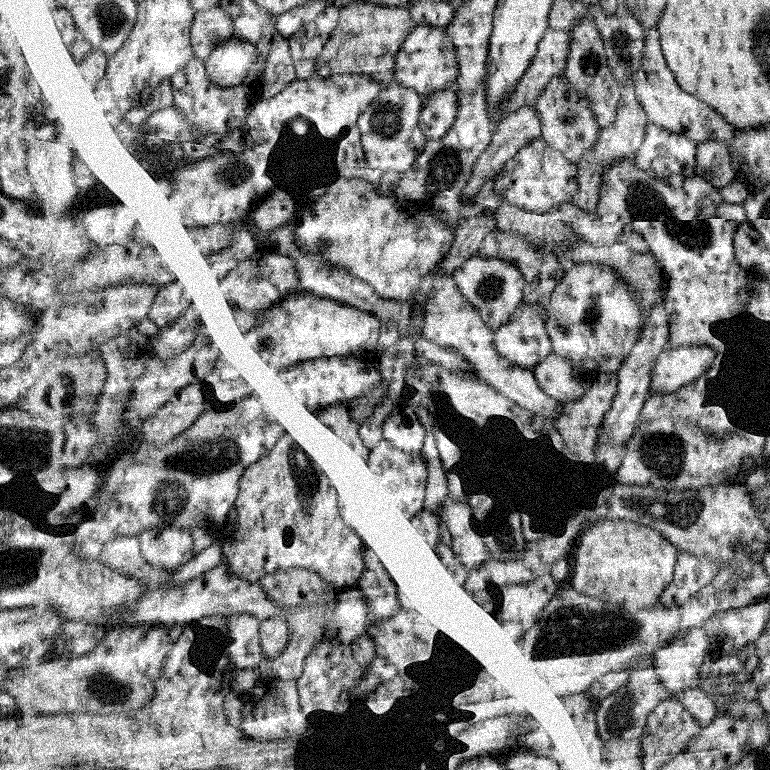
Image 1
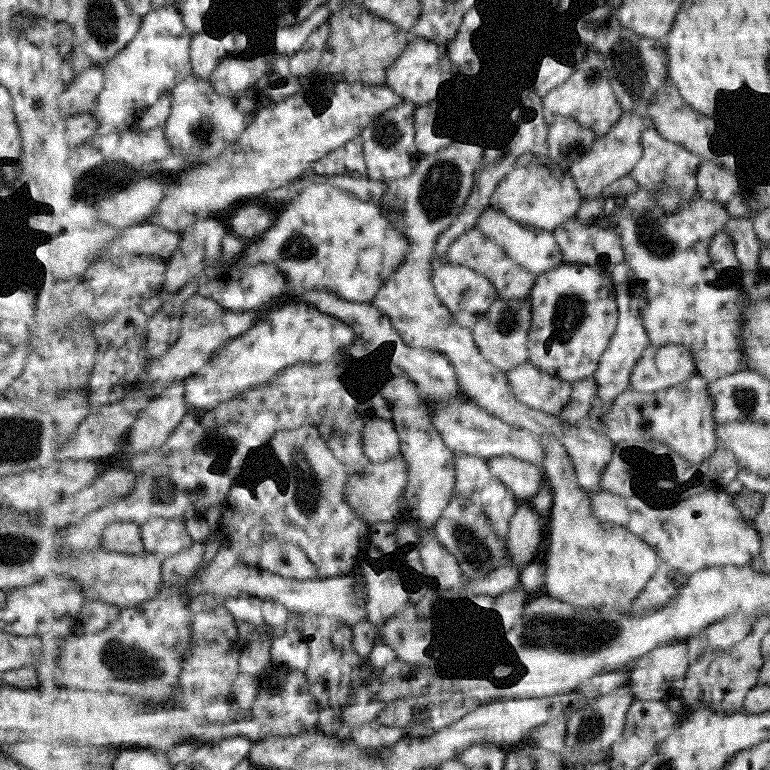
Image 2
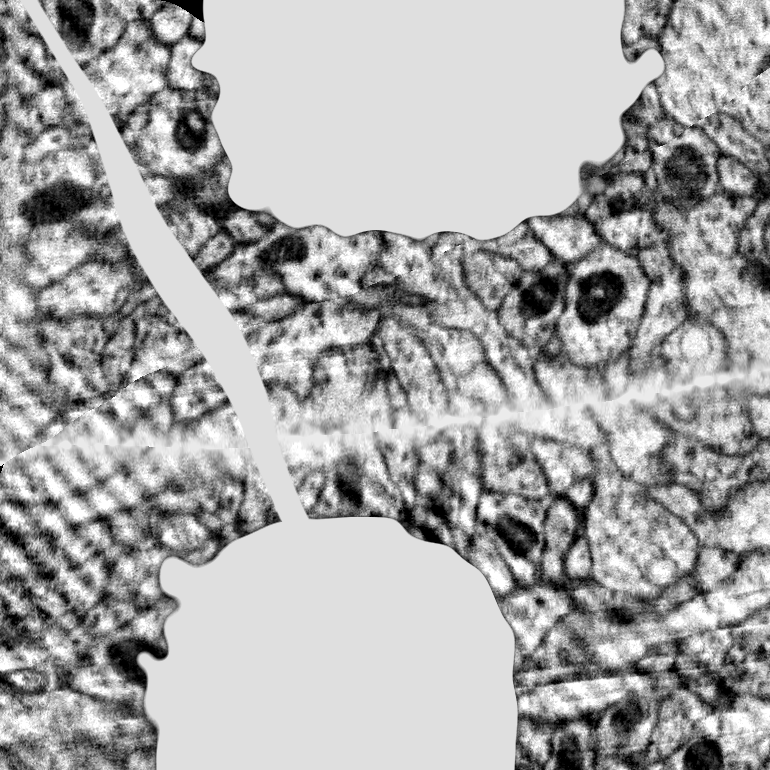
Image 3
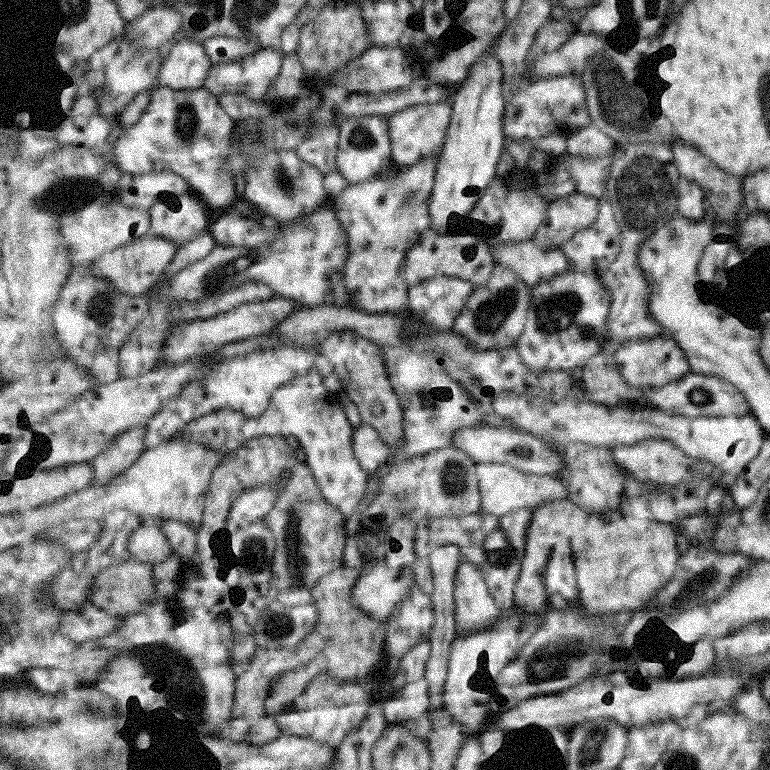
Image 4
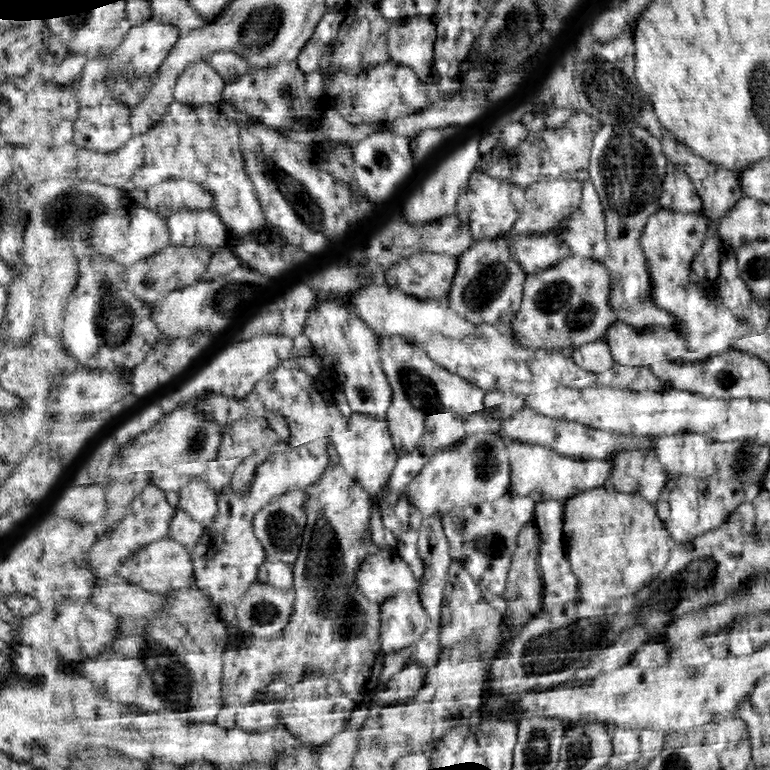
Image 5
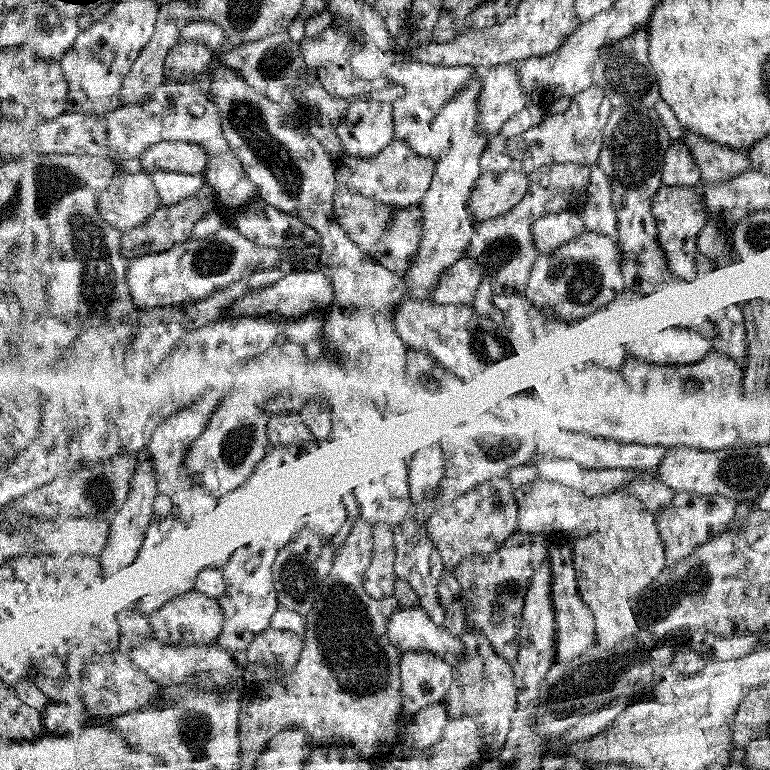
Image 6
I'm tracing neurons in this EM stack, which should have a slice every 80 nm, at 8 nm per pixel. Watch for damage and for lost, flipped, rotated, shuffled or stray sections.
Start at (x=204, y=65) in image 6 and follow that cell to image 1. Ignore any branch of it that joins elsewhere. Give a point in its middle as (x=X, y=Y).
(x=210, y=28)

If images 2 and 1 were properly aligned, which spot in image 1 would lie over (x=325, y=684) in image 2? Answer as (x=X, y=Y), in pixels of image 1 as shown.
(x=319, y=702)

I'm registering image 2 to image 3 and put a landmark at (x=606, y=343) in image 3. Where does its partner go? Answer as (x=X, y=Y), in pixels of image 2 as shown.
(x=581, y=359)

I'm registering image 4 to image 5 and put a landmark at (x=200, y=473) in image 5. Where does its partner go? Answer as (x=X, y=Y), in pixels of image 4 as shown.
(x=172, y=497)

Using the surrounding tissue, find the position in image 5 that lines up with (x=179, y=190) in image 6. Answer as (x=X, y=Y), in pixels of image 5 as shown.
(x=193, y=226)

